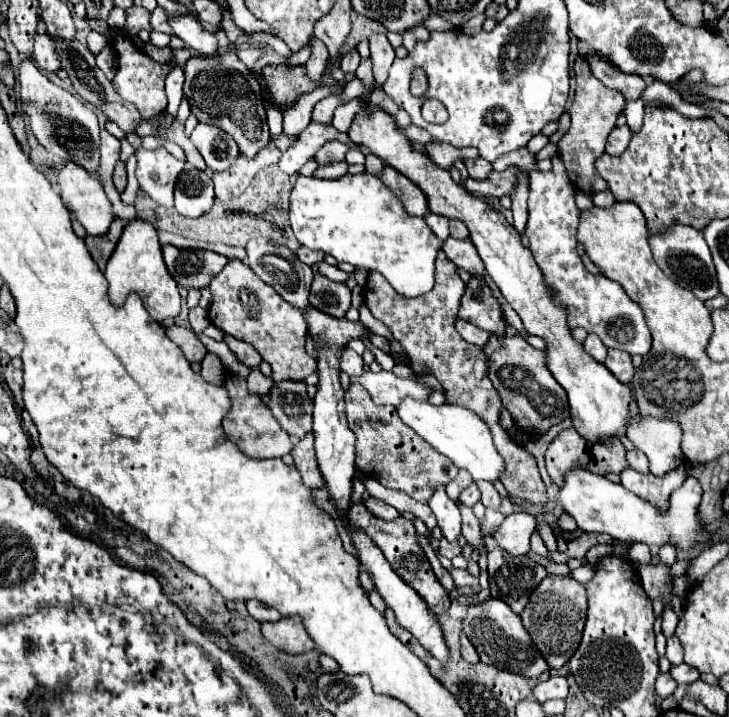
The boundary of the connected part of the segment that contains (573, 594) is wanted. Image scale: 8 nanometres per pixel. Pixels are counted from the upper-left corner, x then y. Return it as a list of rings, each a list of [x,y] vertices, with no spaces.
[[[548,574],[530,596],[528,606],[520,616],[524,618],[524,628],[540,648],[550,668],[562,668],[576,652],[586,622],[586,608],[588,608],[586,588],[584,584],[576,582],[572,576]]]

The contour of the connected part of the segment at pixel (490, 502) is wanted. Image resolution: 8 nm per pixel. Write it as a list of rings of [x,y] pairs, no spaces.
[[[478,482],[478,488],[480,488],[480,492],[482,492],[482,504],[484,504],[486,508],[498,510],[502,498],[500,498],[498,490],[494,488],[494,484],[490,484],[490,482]]]

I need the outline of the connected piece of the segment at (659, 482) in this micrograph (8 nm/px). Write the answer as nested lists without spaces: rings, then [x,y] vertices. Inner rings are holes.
[[[680,466],[674,472],[670,472],[668,476],[656,478],[654,474],[640,474],[634,468],[626,468],[620,474],[620,478],[622,478],[622,486],[626,490],[630,490],[636,496],[640,496],[640,498],[664,508],[670,492],[676,486],[682,486],[682,482],[686,480],[686,472],[684,472],[684,466]]]

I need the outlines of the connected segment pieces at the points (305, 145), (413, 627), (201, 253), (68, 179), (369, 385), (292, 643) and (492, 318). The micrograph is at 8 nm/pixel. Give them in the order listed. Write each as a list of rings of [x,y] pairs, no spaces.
[[[310,122],[310,126],[306,130],[302,130],[302,134],[298,134],[298,138],[292,142],[292,146],[282,154],[280,158],[280,168],[286,174],[298,174],[300,168],[316,156],[316,152],[330,140],[338,140],[346,144],[349,148],[350,138],[347,133],[338,132],[334,126],[330,124],[318,124],[318,122]]]
[[[350,530],[350,536],[352,536],[352,540],[354,540],[356,548],[358,548],[358,560],[360,560],[360,564],[362,564],[362,566],[370,572],[370,576],[374,578],[374,586],[378,588],[378,592],[382,594],[382,598],[386,600],[386,604],[394,610],[398,622],[400,622],[408,632],[412,632],[414,638],[416,638],[432,656],[436,656],[440,662],[450,660],[450,654],[448,654],[448,648],[446,648],[446,644],[444,644],[444,636],[442,636],[440,624],[438,624],[438,620],[436,620],[434,616],[430,616],[430,612],[428,612],[424,600],[422,600],[406,582],[402,582],[402,580],[398,578],[398,574],[390,568],[390,564],[388,564],[386,558],[382,556],[382,552],[374,546],[374,542],[372,542],[366,534],[362,534],[362,532],[352,532],[352,530]]]
[[[162,246],[164,262],[172,278],[186,288],[206,288],[210,280],[228,264],[228,258],[208,250],[184,250]]]
[[[68,162],[58,174],[58,186],[64,204],[76,212],[78,222],[90,236],[102,236],[108,232],[114,214],[104,186],[98,178],[74,162]]]
[[[364,372],[360,378],[352,378],[354,382],[360,382],[372,396],[376,404],[390,404],[394,408],[400,406],[404,398],[414,398],[414,400],[428,400],[432,394],[432,388],[418,382],[414,376],[408,378],[398,378],[394,372]]]
[[[280,618],[278,622],[264,622],[262,634],[268,642],[288,654],[304,654],[314,648],[314,640],[308,636],[302,620],[298,618]]]
[[[472,276],[472,280],[466,284],[458,318],[464,318],[490,334],[504,332],[504,316],[500,304],[494,298],[492,290],[486,286],[486,282],[476,276]]]

